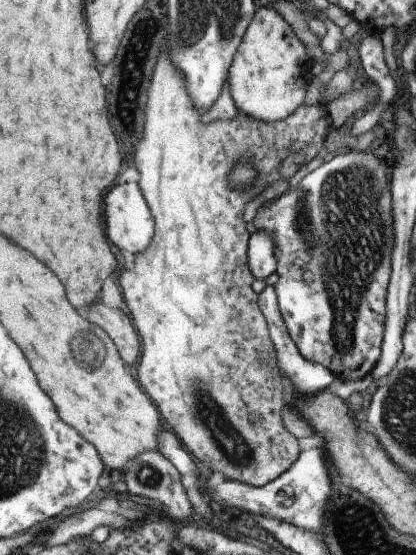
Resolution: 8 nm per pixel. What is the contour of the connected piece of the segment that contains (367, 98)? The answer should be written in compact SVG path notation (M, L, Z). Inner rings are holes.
M366 77L365 81L356 81L351 91L325 104L329 126L339 128L347 117L355 115L357 111L373 103L375 97L377 97L377 84L372 79Z

